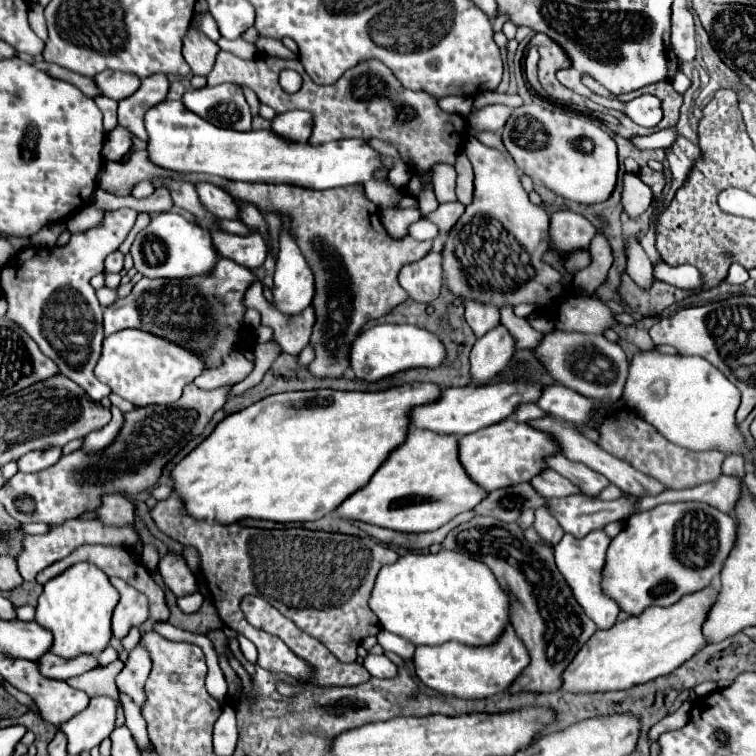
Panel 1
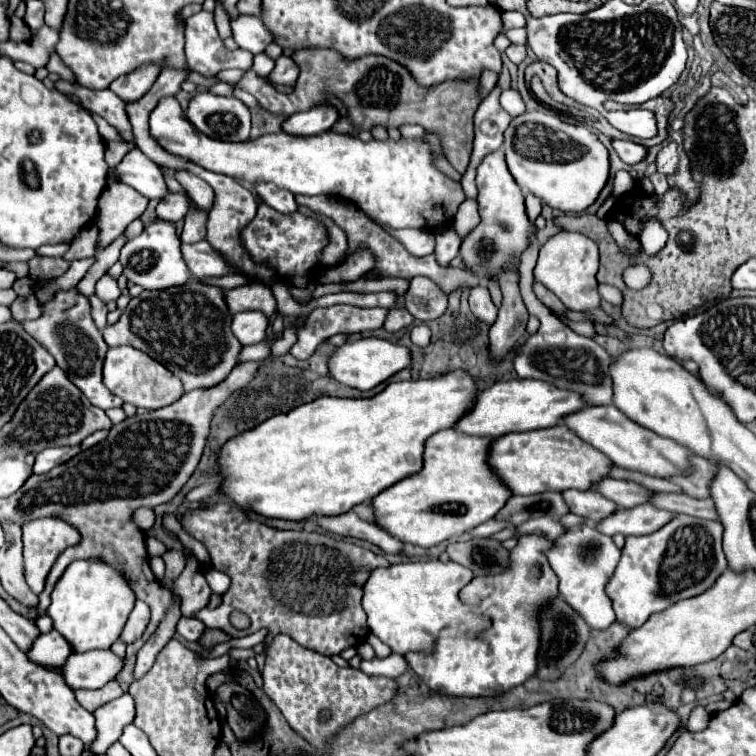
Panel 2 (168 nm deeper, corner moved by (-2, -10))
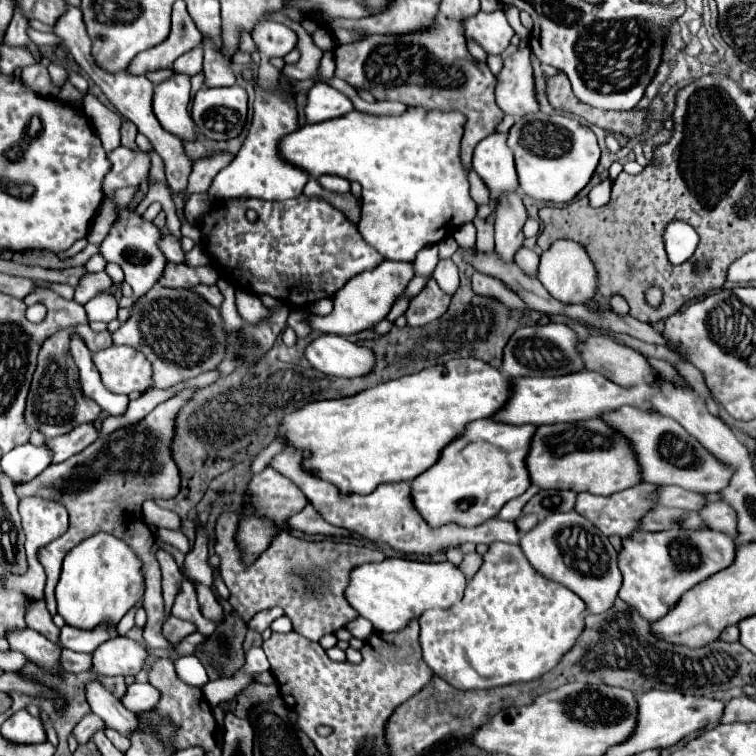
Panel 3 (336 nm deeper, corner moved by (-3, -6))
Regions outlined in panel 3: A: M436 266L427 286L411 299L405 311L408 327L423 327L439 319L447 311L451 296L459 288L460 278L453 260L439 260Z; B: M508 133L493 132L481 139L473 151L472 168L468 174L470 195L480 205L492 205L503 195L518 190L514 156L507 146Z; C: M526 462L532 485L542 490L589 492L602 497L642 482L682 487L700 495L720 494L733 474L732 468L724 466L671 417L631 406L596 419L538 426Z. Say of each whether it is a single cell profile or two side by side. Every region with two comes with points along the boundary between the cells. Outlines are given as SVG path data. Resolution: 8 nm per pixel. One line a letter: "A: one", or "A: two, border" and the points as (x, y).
A: two, border (430, 277), (439, 287), (450, 296)
B: two, border (471, 169), (476, 172), (489, 189), (489, 200), (491, 202)
C: two, border (600, 417), (621, 433), (630, 443), (636, 454), (643, 481)

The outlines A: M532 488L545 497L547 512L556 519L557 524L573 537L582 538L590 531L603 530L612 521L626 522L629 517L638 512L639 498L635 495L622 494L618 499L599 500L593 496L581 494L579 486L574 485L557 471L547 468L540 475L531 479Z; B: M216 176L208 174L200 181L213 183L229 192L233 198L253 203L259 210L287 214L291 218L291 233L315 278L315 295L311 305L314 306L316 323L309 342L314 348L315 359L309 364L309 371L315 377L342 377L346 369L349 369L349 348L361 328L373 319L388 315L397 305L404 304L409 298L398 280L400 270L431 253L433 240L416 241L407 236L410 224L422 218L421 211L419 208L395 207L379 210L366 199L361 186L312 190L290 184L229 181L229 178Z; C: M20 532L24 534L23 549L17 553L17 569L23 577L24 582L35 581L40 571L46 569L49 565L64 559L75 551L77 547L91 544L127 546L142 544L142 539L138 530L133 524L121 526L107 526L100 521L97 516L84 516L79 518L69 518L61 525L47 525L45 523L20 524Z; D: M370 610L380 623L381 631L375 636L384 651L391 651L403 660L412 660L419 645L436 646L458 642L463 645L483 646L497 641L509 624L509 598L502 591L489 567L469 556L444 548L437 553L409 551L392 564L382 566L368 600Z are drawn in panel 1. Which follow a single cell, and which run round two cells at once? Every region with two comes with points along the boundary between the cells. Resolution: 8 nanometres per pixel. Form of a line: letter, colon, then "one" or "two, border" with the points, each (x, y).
A: two, border (580, 494), (549, 497), (546, 500)
B: two, border (381, 210), (380, 219), (385, 230), (391, 236), (398, 238), (406, 236)
C: two, border (49, 526), (45, 532), (26, 534), (24, 536)
D: two, border (381, 630), (384, 629), (402, 636), (416, 646)

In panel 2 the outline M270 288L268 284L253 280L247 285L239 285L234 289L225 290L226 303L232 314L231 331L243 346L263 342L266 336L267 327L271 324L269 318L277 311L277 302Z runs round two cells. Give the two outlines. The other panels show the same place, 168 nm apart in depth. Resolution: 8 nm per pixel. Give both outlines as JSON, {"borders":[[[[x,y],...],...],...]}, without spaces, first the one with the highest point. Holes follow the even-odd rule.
{"borders":[[[[253,280],[247,285],[225,290],[224,295],[230,313],[261,311],[270,318],[277,311],[277,302],[270,288],[268,284]]],[[[246,311],[232,314],[231,331],[243,346],[255,345],[263,342],[270,324],[261,311]]]]}

